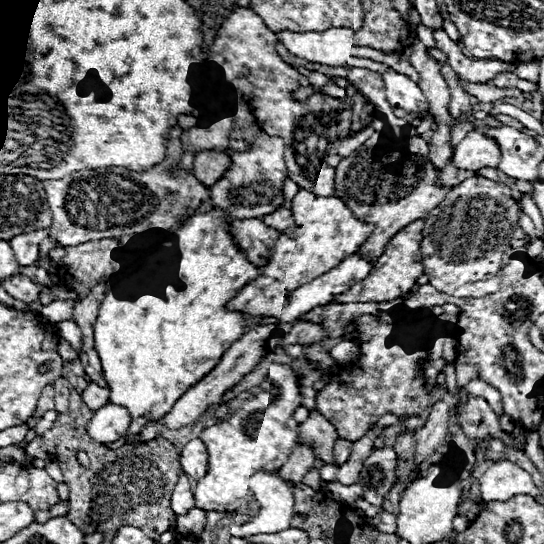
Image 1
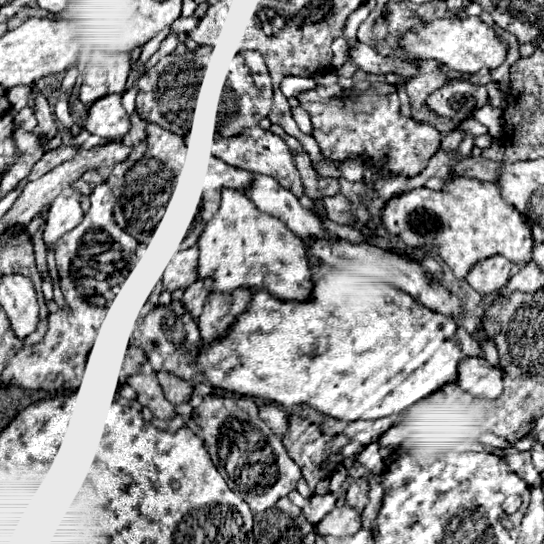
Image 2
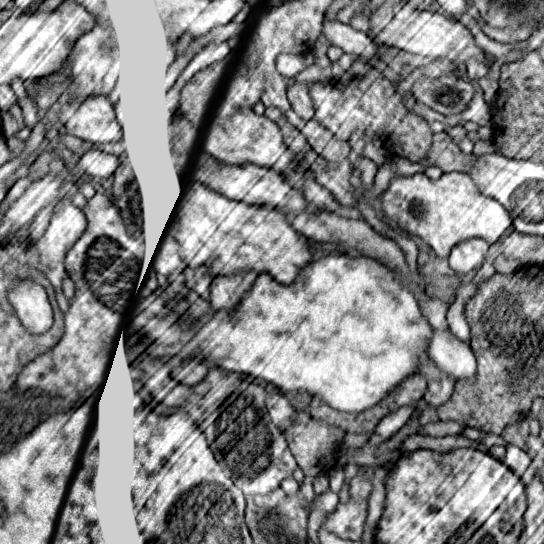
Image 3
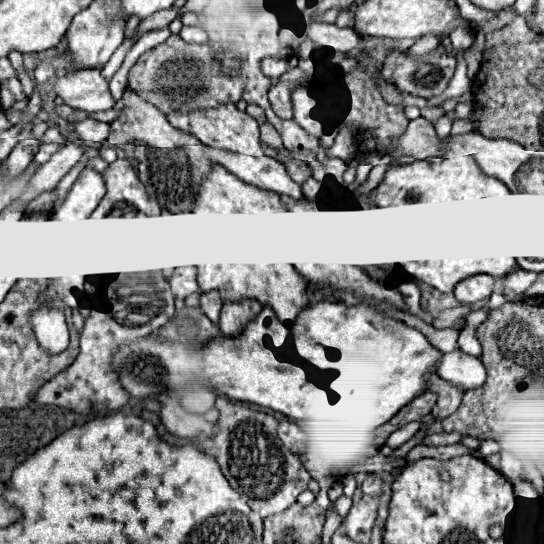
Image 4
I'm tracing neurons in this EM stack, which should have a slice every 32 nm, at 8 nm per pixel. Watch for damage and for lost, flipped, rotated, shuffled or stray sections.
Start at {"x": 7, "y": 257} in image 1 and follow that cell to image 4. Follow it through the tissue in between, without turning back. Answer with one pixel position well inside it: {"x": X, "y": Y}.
{"x": 364, "y": 513}

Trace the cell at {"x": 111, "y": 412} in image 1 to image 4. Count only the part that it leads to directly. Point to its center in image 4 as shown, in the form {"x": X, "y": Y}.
{"x": 456, "y": 367}

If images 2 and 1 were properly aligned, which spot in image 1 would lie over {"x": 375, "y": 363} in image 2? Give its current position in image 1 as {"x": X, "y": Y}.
{"x": 148, "y": 335}

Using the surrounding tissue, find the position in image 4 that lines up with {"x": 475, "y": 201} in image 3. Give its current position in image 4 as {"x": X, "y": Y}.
{"x": 479, "y": 182}

